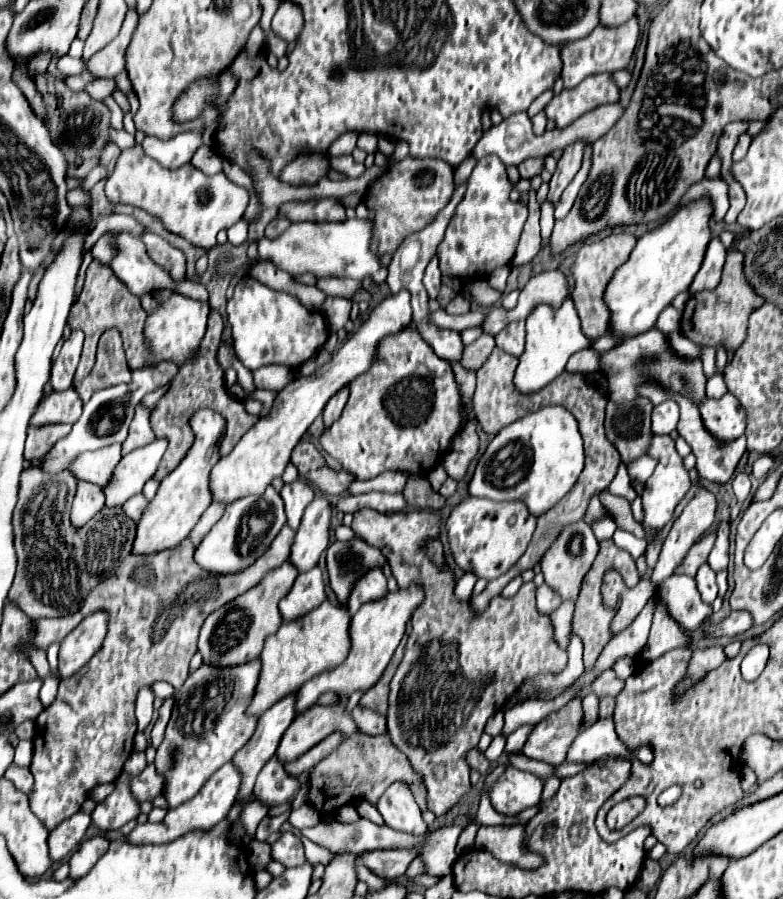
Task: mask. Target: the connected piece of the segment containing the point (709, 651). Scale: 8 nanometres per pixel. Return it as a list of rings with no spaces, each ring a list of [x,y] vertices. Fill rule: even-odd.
[[[722,645],[696,649],[694,655],[692,655],[692,661],[690,661],[690,667],[688,667],[688,677],[682,683],[682,689],[688,687],[690,683],[698,681],[698,677],[702,677],[706,671],[716,669],[724,659],[726,659],[726,655],[724,655],[724,647]]]

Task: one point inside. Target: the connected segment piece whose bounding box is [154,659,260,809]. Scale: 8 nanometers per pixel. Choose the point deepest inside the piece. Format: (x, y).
(208, 725)

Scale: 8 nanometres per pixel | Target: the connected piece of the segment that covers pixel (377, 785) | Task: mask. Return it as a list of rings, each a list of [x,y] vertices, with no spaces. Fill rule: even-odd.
[[[350,735],[334,753],[322,759],[316,767],[310,769],[310,797],[308,803],[318,809],[318,793],[320,793],[320,811],[330,813],[336,811],[340,805],[352,803],[366,797],[370,803],[376,803],[380,795],[390,787],[394,781],[408,781],[414,799],[424,811],[426,807],[426,787],[422,775],[414,771],[410,759],[390,741],[388,735]]]

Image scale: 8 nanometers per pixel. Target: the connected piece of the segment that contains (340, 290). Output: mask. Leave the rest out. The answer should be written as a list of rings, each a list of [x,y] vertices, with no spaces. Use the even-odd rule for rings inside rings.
[[[322,277],[316,283],[318,289],[322,289],[326,295],[334,295],[334,297],[346,297],[350,299],[352,295],[356,295],[358,291],[362,291],[362,281],[354,281],[354,279],[340,279],[340,277]]]

